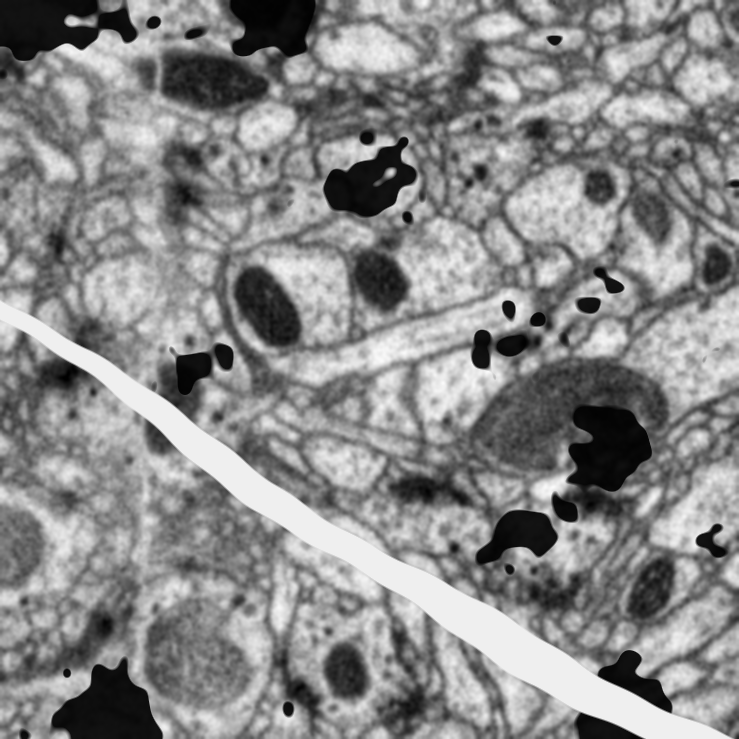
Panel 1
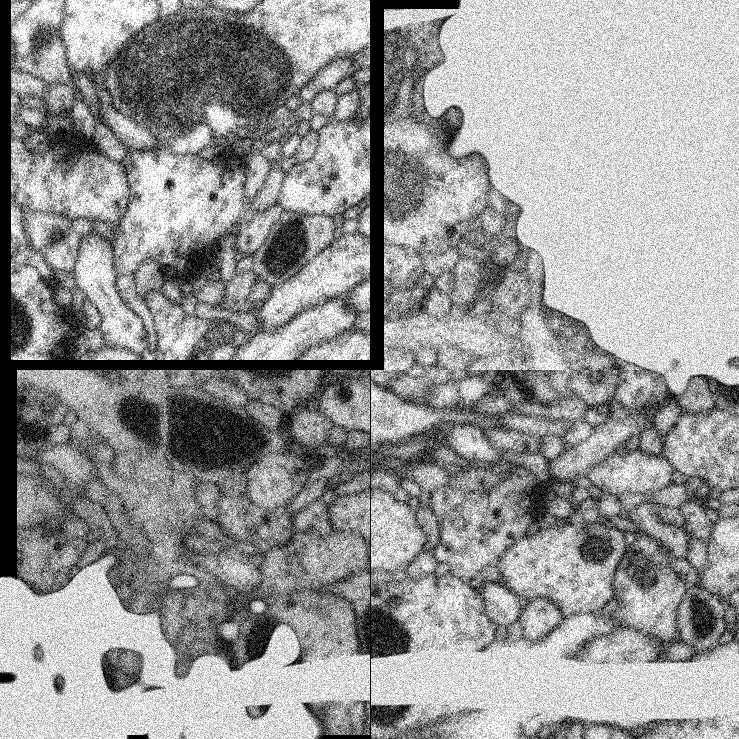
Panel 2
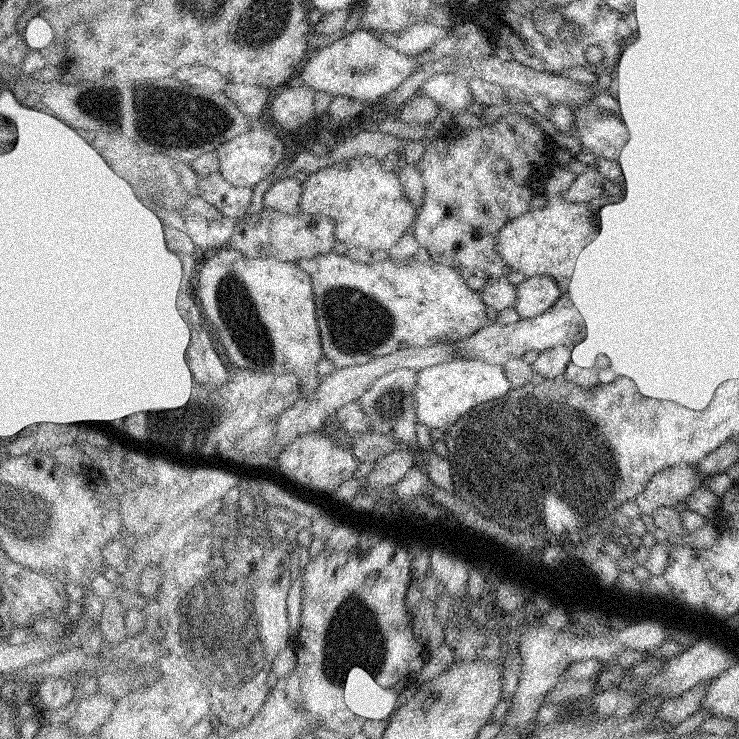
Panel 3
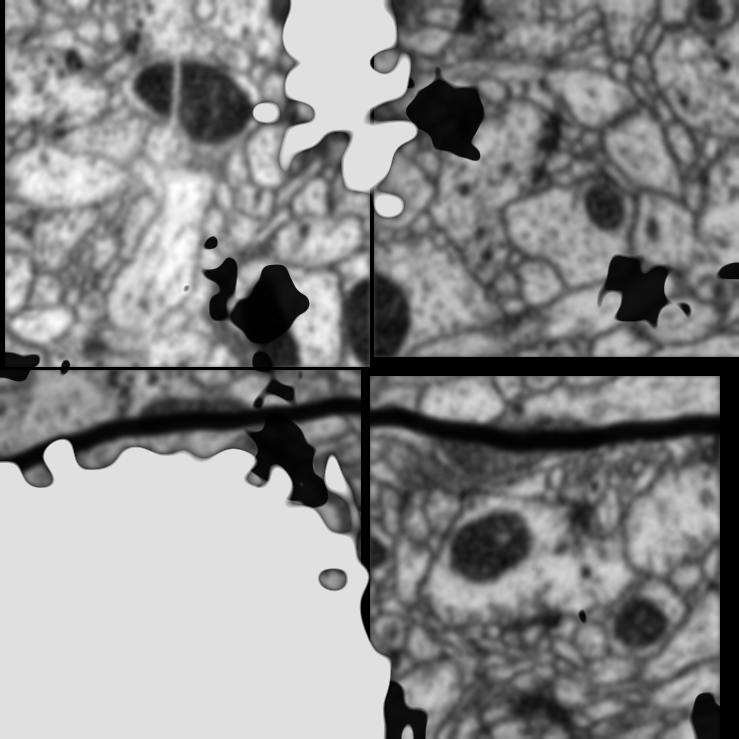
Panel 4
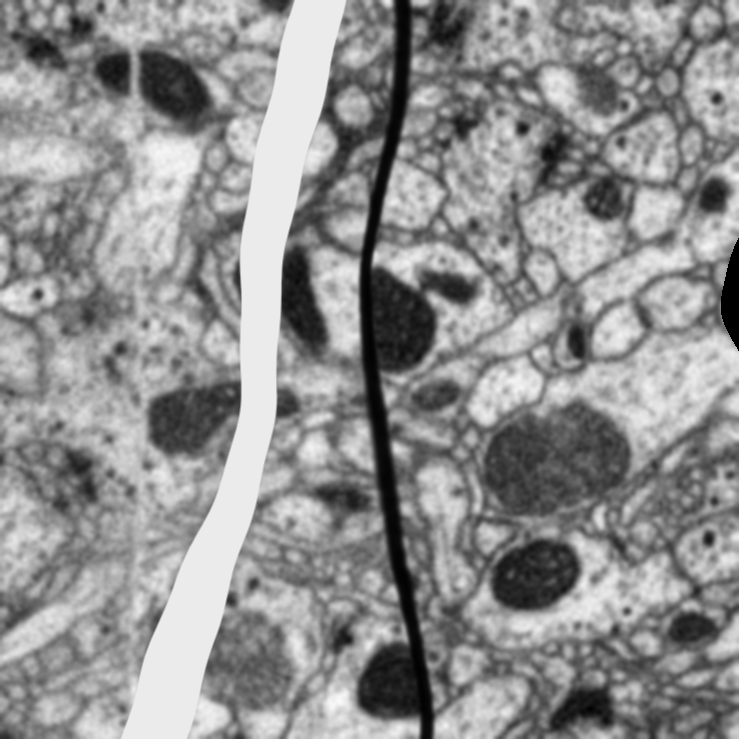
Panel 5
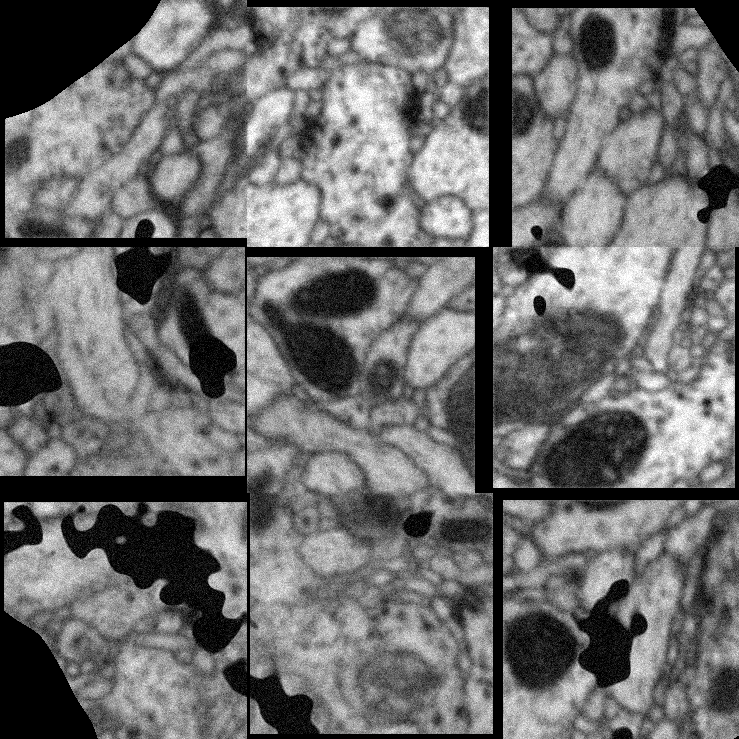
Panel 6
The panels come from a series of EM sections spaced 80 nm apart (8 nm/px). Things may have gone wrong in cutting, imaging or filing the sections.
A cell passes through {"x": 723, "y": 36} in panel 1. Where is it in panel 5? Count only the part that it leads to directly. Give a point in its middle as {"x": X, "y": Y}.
{"x": 708, "y": 22}

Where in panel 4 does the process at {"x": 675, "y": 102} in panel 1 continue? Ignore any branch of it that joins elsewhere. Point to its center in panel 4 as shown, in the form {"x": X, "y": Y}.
{"x": 594, "y": 99}

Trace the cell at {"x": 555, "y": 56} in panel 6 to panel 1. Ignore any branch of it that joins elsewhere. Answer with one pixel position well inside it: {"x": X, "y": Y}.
{"x": 656, "y": 243}

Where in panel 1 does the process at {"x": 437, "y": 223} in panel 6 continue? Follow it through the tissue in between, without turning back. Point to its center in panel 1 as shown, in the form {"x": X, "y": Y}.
{"x": 552, "y": 264}

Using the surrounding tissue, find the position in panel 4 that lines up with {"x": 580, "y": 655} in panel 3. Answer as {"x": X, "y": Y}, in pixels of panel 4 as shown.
{"x": 518, "y": 681}

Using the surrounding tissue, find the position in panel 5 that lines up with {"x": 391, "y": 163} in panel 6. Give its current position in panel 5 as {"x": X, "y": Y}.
{"x": 513, "y": 196}

